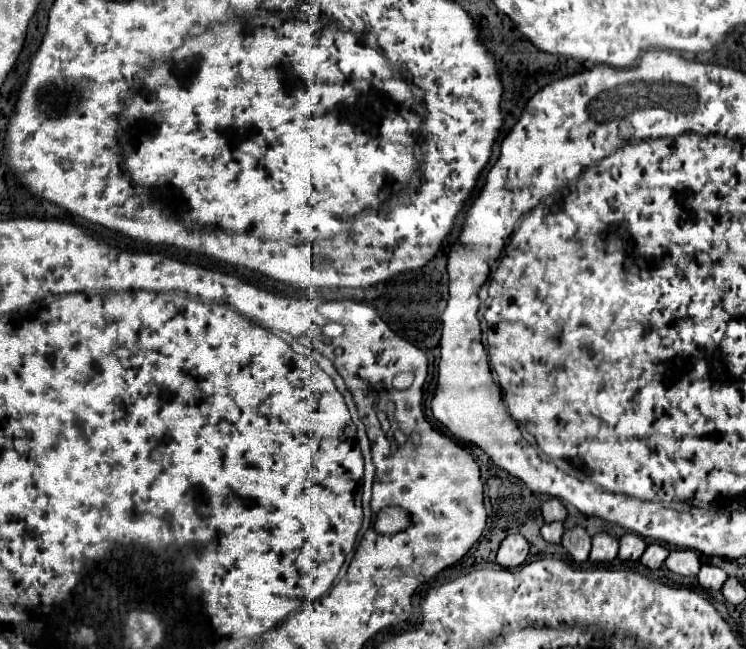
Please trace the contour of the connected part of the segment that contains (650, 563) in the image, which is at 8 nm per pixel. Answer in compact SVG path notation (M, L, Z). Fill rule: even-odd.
M650 543L646 547L646 551L644 551L644 555L640 557L640 563L646 565L646 567L650 567L650 569L658 569L666 561L668 553L670 553L668 547L664 547L660 543Z

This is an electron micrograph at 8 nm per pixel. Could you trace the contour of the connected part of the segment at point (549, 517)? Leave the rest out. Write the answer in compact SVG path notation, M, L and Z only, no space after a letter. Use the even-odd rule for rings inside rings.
M548 499L542 503L542 515L544 515L544 521L546 523L552 523L552 521L564 521L566 519L566 507L562 505L562 501L558 499Z

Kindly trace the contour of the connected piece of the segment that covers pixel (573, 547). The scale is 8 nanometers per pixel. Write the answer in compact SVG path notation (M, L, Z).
M574 527L564 531L562 547L574 557L574 561L586 561L590 553L590 535L582 527Z

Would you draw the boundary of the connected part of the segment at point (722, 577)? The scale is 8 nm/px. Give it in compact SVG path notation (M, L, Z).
M702 565L698 571L698 581L704 589L720 591L726 579L728 579L728 575L720 567L714 567L714 565Z

